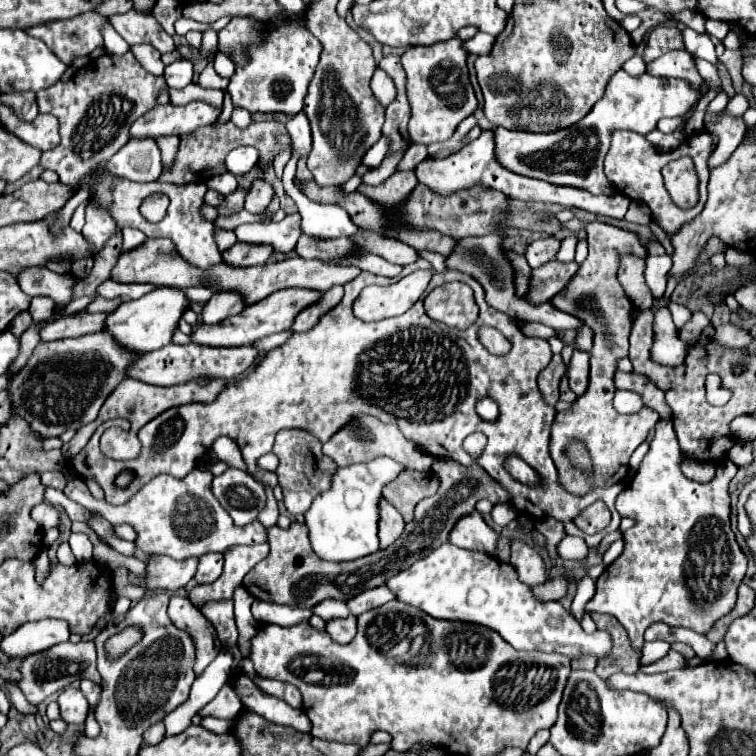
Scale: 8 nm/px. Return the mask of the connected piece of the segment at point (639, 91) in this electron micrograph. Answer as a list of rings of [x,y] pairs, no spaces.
[[[618,70],[608,86],[602,100],[594,104],[590,114],[582,118],[582,122],[556,132],[516,132],[506,128],[494,128],[494,142],[496,142],[496,158],[498,162],[522,176],[546,180],[558,186],[574,186],[588,190],[590,194],[614,194],[616,190],[604,176],[604,156],[610,148],[610,138],[614,130],[632,130],[638,134],[648,134],[656,128],[660,118],[676,118],[688,112],[706,90],[692,90],[688,82],[674,80],[674,78],[656,78],[648,72],[634,78],[624,70]]]

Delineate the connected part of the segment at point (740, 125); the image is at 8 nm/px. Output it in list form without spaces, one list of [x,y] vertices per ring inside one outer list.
[[[706,112],[704,116],[704,126],[708,132],[712,132],[714,136],[718,136],[718,146],[714,150],[714,154],[710,156],[708,164],[710,168],[722,164],[728,160],[728,156],[734,152],[734,148],[738,146],[738,142],[744,140],[744,120],[724,114],[724,112]]]

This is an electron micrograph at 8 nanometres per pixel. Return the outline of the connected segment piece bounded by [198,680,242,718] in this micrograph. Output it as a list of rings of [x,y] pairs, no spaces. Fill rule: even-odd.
[[[228,680],[218,696],[210,700],[204,708],[198,710],[200,716],[214,716],[214,718],[234,718],[242,710],[242,702],[238,702],[238,696],[234,694],[234,686]]]

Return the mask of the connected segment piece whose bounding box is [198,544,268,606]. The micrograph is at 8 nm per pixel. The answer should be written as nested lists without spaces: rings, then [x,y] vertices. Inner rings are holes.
[[[268,544],[258,546],[230,546],[224,552],[224,572],[222,576],[198,590],[198,604],[204,606],[210,598],[214,600],[232,600],[232,594],[238,586],[242,586],[242,578],[268,556]]]

